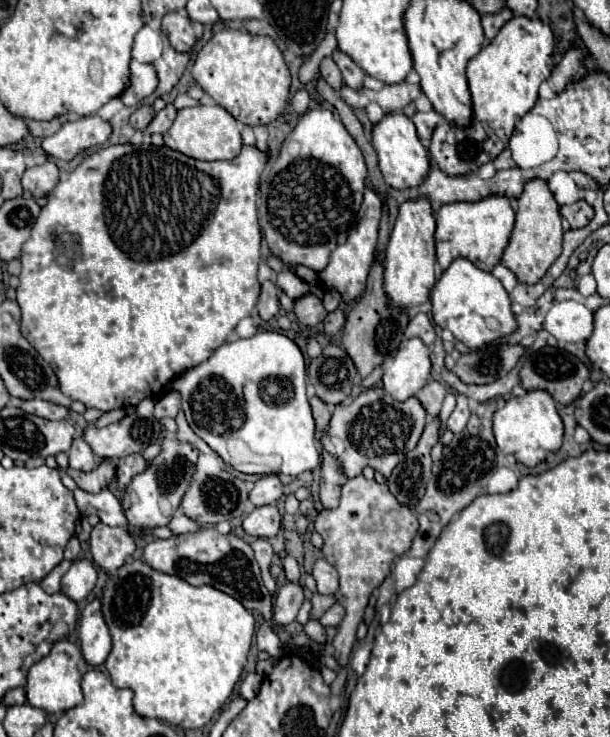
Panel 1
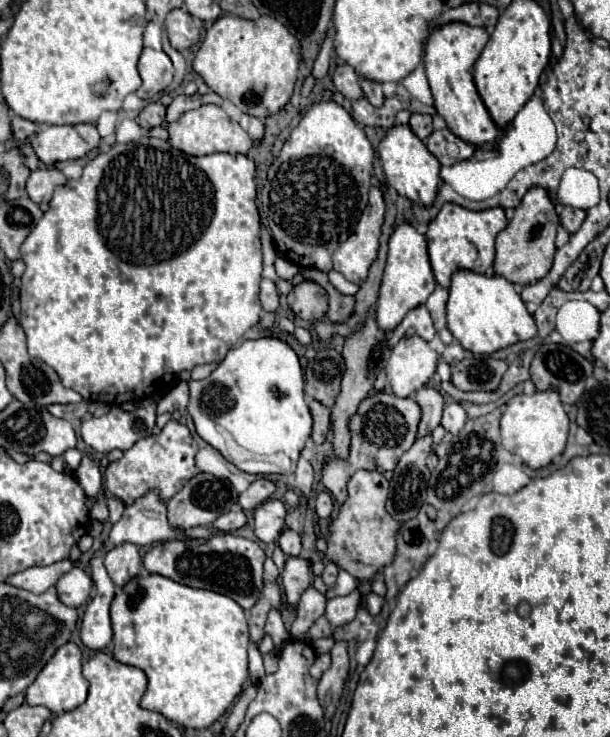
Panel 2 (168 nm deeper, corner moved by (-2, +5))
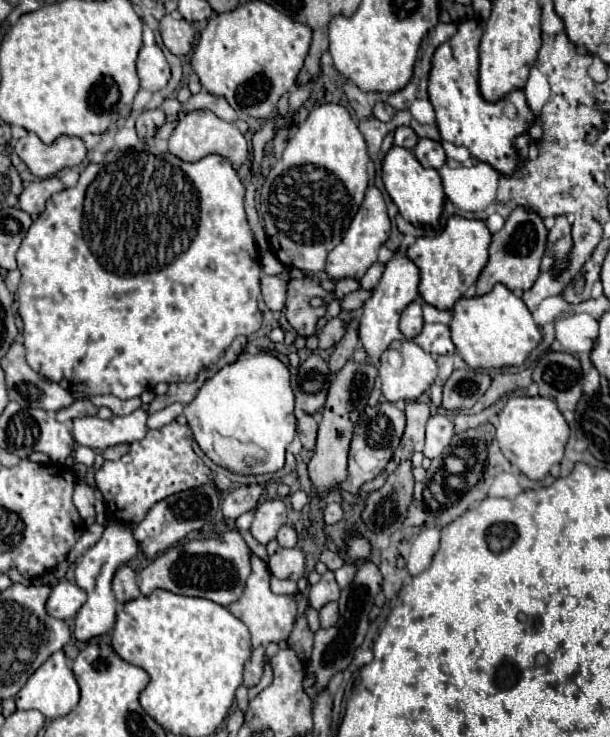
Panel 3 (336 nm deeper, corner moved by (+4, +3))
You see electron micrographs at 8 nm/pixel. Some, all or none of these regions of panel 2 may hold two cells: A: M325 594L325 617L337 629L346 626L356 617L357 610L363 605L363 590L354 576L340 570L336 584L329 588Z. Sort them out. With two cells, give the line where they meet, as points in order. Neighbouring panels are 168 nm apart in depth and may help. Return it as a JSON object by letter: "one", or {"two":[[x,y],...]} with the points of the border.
{"A":{"two":[[359,588],[355,588],[345,595],[331,597],[328,600]]}}

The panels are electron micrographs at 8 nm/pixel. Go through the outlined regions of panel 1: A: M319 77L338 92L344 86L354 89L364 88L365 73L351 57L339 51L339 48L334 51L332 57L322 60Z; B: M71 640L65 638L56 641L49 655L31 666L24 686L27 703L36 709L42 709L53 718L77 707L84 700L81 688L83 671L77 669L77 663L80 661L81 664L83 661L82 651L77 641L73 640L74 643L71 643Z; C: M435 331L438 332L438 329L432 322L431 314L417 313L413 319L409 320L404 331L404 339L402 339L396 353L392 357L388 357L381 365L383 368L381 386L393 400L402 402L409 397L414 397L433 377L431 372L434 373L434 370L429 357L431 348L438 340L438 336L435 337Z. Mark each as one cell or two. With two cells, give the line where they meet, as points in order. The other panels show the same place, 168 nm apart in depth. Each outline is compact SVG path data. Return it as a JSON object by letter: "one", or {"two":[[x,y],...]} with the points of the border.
{"A":{"two":[[332,57],[340,71],[345,85]]},"B":"one","C":{"two":[[404,338],[418,337],[431,347]]}}

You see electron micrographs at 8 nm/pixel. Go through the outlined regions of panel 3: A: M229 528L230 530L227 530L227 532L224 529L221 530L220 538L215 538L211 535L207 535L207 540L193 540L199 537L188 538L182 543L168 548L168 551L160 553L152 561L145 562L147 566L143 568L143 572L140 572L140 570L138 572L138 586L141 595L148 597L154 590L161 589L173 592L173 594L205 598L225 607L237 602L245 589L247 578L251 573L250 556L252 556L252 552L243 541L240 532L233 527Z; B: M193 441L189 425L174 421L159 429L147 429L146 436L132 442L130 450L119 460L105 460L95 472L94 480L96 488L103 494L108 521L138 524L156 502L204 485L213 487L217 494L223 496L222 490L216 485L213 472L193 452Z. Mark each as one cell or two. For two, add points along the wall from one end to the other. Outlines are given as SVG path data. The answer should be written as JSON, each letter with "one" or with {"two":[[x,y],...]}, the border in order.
{"A":"one","B":"one"}

